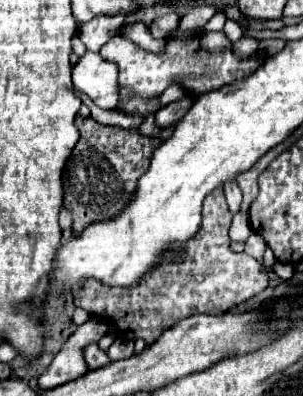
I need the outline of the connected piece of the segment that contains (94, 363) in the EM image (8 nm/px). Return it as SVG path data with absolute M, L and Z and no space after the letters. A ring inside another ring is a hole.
M89 344L89 346L85 346L85 348L83 348L83 354L85 354L85 362L87 362L87 366L89 366L91 370L101 368L103 364L109 364L109 362L111 362L109 356L107 356L97 344Z

